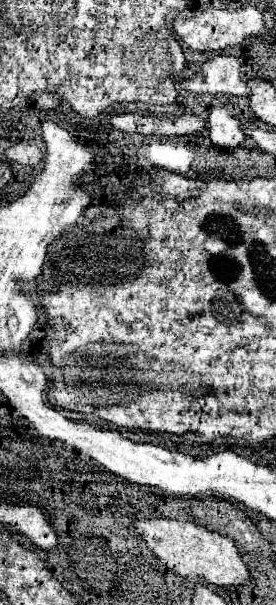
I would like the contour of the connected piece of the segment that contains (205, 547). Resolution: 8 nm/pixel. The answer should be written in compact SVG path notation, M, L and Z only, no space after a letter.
M153 518L153 520L139 520L135 522L137 532L145 540L151 552L175 574L197 580L205 578L205 582L231 588L231 586L243 586L251 580L249 568L241 560L233 540L227 536L221 536L217 532L207 530L195 522L181 522L181 520L167 520L167 518Z

